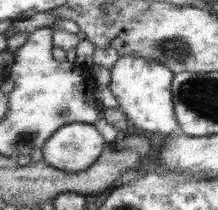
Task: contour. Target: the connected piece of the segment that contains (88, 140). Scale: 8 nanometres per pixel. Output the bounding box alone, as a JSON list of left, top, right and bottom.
[42,123,104,173]

